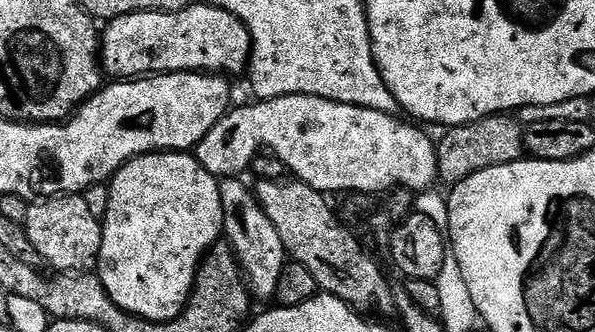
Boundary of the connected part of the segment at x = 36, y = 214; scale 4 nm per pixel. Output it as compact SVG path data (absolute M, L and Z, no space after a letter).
M59 194L49 198L39 199L31 203L26 210L24 227L28 234L28 242L41 254L47 265L58 268L62 274L78 274L97 261L100 254L100 242L102 241L102 222L88 210L88 205L82 194Z

